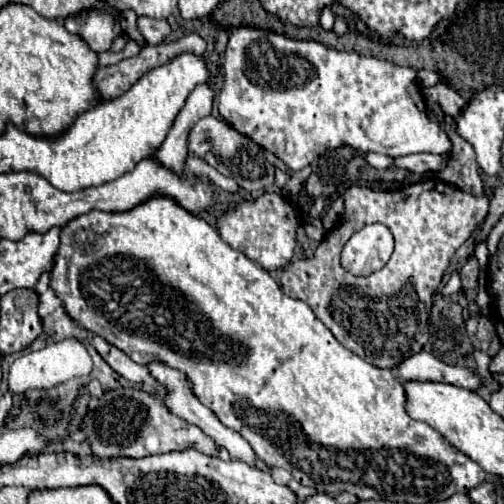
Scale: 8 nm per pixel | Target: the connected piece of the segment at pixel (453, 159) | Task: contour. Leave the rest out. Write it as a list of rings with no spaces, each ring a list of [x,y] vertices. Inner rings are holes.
[[[452,117],[444,119],[444,131],[452,141],[452,153],[448,157],[446,167],[438,171],[438,177],[472,195],[484,195],[484,181],[478,173],[478,163],[472,145],[456,133],[456,121]]]

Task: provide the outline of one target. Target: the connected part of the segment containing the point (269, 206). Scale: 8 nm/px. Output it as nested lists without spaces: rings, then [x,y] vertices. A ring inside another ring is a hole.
[[[264,193],[252,203],[240,203],[232,211],[226,211],[218,219],[218,229],[222,239],[244,253],[248,259],[260,263],[264,269],[274,271],[288,265],[294,253],[296,227],[298,227],[298,211],[284,201],[284,197],[276,193]]]

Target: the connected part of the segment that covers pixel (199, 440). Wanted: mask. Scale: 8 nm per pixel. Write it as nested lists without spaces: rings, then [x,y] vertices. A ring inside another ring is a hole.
[[[122,387],[116,391],[106,391],[98,403],[104,405],[98,405],[92,411],[92,417],[84,417],[80,421],[80,429],[90,441],[90,451],[98,459],[142,459],[148,455],[164,455],[168,451],[184,451],[188,447],[196,447],[204,455],[218,453],[218,447],[212,439],[208,439],[208,435],[204,435],[204,431],[172,415],[156,395],[150,395],[144,389]]]

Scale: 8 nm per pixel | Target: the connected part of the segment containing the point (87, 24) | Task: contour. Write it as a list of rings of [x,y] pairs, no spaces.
[[[92,9],[68,17],[64,27],[70,33],[82,37],[94,53],[108,51],[112,47],[114,39],[118,35],[122,35],[122,27],[120,27],[120,21],[116,17],[94,13]]]

